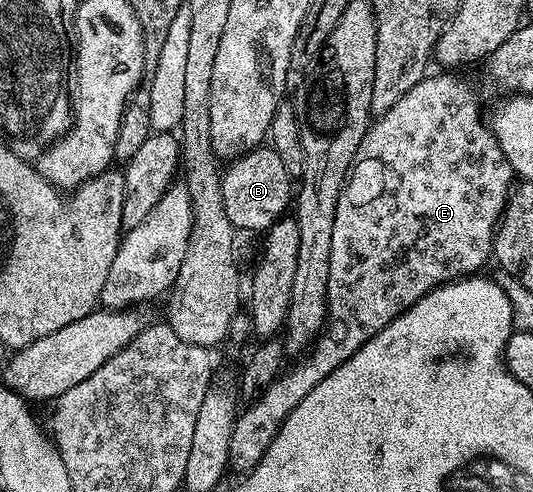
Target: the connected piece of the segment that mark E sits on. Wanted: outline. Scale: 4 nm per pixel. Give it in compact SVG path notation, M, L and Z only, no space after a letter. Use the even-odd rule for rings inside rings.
M428 74L417 85L413 85L413 89L409 89L409 93L405 93L405 97L401 97L401 101L393 104L385 114L378 116L368 126L367 132L355 153L355 162L352 163L350 171L347 172L347 182L343 184L343 192L339 198L337 242L333 245L329 257L327 320L324 321L323 327L316 335L314 343L292 362L296 363L292 367L290 364L286 370L279 374L271 382L269 389L265 389L261 398L250 400L246 404L247 408L244 411L242 408L236 414L233 437L229 437L229 467L232 472L246 473L253 470L261 461L261 457L265 457L265 449L269 449L269 445L273 445L273 437L277 437L277 433L289 417L289 413L293 413L293 409L297 409L297 405L301 405L301 401L305 401L305 397L309 397L309 393L313 393L313 389L317 385L321 385L321 381L325 381L325 377L329 373L333 373L333 369L337 369L337 365L349 361L349 357L353 357L353 353L357 353L357 349L361 349L361 345L365 345L365 341L369 341L369 337L381 333L381 329L385 329L385 325L389 325L401 313L408 311L414 303L421 301L421 297L428 295L440 283L451 283L454 279L470 277L480 270L479 266L486 259L492 258L495 229L499 226L499 217L507 203L507 196L511 194L513 172L505 153L501 153L501 145L497 145L495 134L491 132L484 116L483 119L479 116L479 103L475 100L474 89L465 80L454 79L451 76L454 74L439 74L443 75Z

